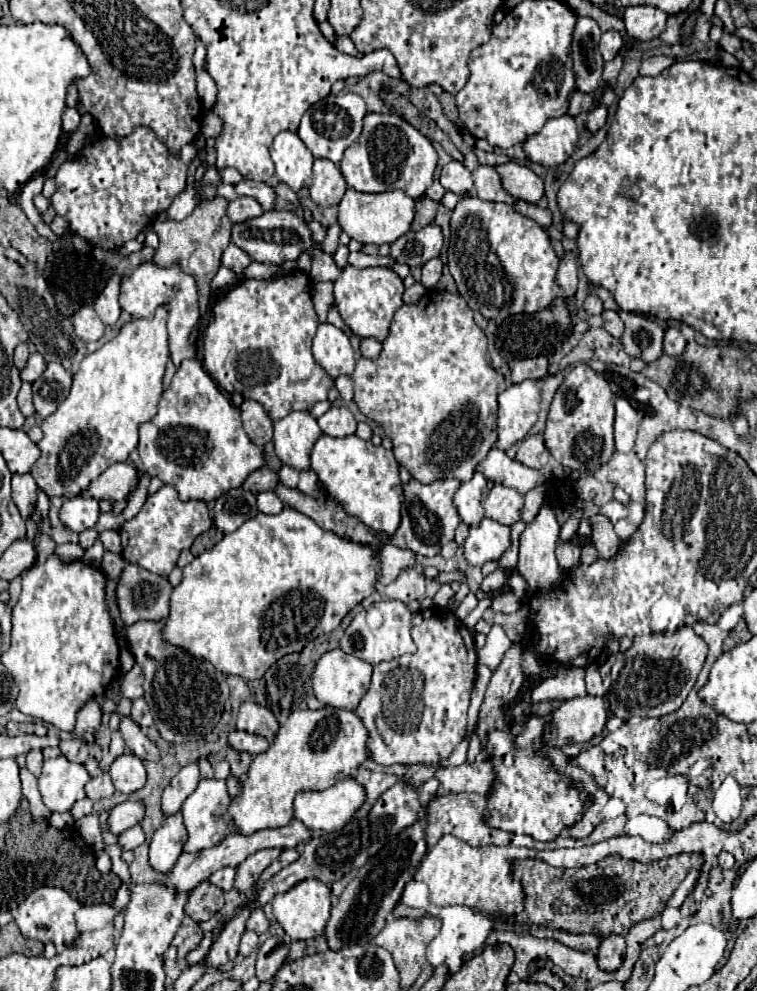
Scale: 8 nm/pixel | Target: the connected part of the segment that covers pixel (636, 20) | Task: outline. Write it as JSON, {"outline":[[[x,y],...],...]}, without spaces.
{"outline":[[[631,6],[623,14],[627,34],[635,40],[653,40],[665,30],[669,14],[655,6]]]}

